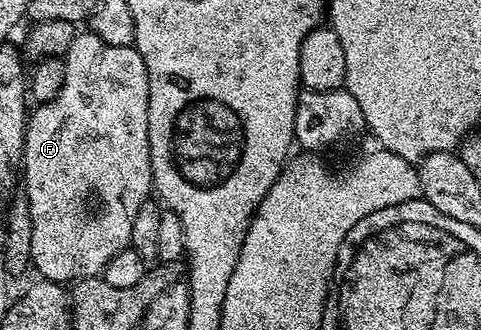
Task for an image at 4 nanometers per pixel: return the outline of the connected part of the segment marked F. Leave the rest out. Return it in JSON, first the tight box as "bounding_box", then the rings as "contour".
{"bounding_box":[21,30,153,285],"contour":[[[90,30],[80,31],[76,35],[73,46],[69,46],[65,57],[65,82],[61,86],[61,94],[57,94],[57,98],[49,102],[38,105],[27,117],[21,187],[28,192],[29,214],[33,218],[31,263],[34,271],[39,271],[38,275],[42,279],[66,285],[68,282],[99,276],[103,267],[109,262],[109,258],[113,258],[113,254],[130,245],[134,216],[153,192],[149,158],[149,74],[141,54],[134,46],[109,46],[109,42],[103,42]]]}

